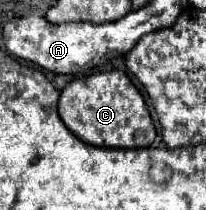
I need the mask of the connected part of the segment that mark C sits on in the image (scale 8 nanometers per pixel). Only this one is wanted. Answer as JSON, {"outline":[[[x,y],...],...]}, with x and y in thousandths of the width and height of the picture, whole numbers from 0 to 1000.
{"outline":[[[578,329],[490,338],[335,386],[296,433],[286,557],[354,643],[471,700],[665,710],[723,700],[752,662],[752,605],[684,443],[636,395],[617,348]]]}

